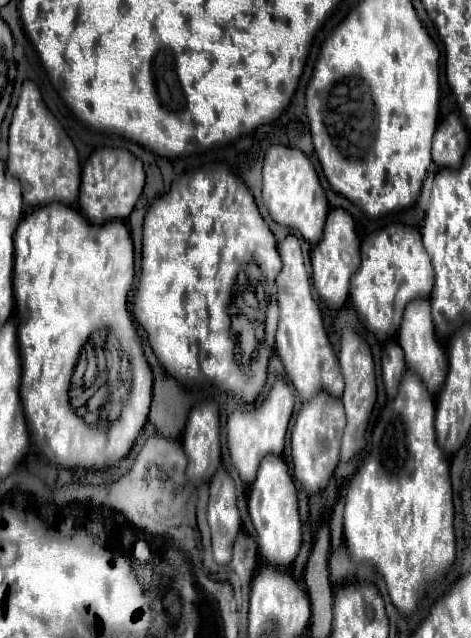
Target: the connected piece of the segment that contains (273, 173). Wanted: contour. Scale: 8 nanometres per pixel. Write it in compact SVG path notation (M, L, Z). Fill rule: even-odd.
M271 145L271 149L267 149L267 163L263 163L263 203L275 223L299 231L299 235L311 245L319 243L329 205L305 153L283 145Z

